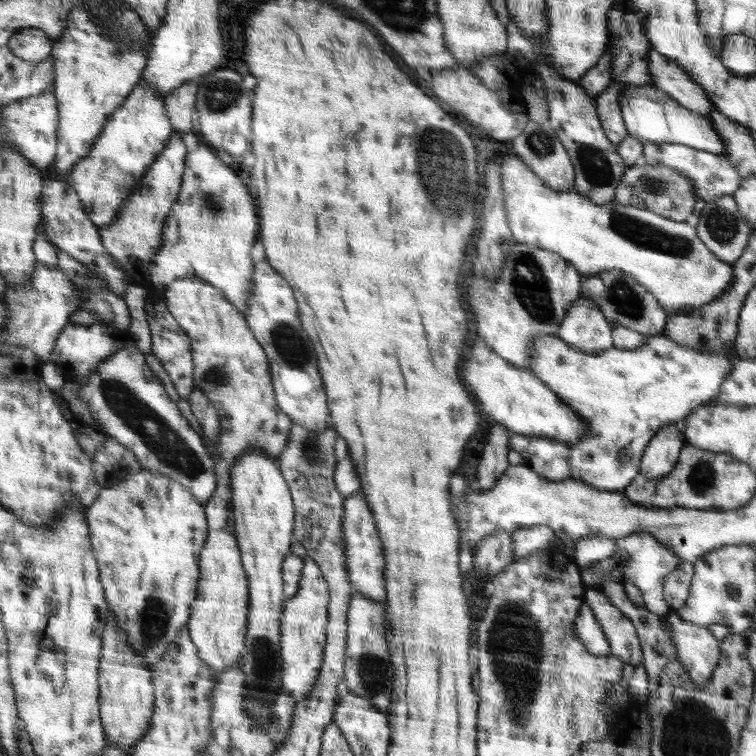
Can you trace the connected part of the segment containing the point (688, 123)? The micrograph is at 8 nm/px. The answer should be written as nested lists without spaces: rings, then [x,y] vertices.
[[[653,85],[626,86],[620,103],[628,134],[641,143],[676,143],[719,155],[726,152],[724,137],[710,117],[678,104],[669,93],[662,92]]]

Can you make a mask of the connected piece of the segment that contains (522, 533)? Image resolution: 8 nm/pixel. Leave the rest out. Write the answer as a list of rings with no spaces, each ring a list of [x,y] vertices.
[[[537,524],[510,532],[514,539],[515,562],[527,558],[534,551],[544,551],[551,548],[550,541],[554,539],[554,531],[550,526]]]

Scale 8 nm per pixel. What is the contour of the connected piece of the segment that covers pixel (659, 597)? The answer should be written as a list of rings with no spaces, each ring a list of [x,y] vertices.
[[[634,531],[634,534],[616,539],[617,550],[613,558],[616,560],[616,566],[611,571],[612,578],[616,581],[634,583],[634,586],[640,589],[645,607],[650,612],[658,615],[666,615],[670,612],[669,603],[664,602],[665,594],[662,594],[662,582],[664,576],[675,571],[682,562],[677,553],[668,545],[659,541],[652,533],[646,531]]]

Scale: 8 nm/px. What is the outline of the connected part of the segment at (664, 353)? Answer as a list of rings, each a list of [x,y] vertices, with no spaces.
[[[662,332],[662,333],[658,333],[657,335],[646,336],[645,344],[643,344],[643,346],[640,346],[634,350],[621,349],[621,348],[612,346],[604,351],[596,351],[596,353],[585,353],[584,351],[582,351],[578,347],[574,347],[574,346],[566,343],[566,341],[562,340],[562,337],[559,337],[557,334],[538,335],[537,342],[534,342],[533,358],[530,359],[530,368],[528,368],[529,371],[531,373],[533,373],[534,376],[538,376],[538,380],[544,381],[545,384],[548,385],[550,389],[553,389],[554,392],[557,393],[557,396],[560,397],[561,400],[564,400],[566,402],[566,404],[568,404],[570,406],[570,408],[572,408],[574,410],[575,414],[577,413],[578,416],[582,416],[582,418],[581,418],[582,421],[585,421],[584,440],[581,440],[581,442],[576,444],[576,446],[570,447],[572,449],[572,452],[571,452],[570,458],[569,458],[569,464],[570,464],[570,468],[573,472],[572,479],[581,480],[581,482],[583,484],[590,485],[590,486],[593,486],[593,488],[601,489],[602,491],[607,491],[607,492],[622,491],[624,488],[629,487],[629,485],[631,483],[633,483],[633,480],[636,479],[637,476],[641,472],[641,460],[643,459],[643,456],[645,455],[645,449],[648,447],[648,444],[653,439],[653,437],[655,435],[657,435],[657,433],[659,431],[661,431],[661,429],[664,426],[668,425],[669,423],[673,423],[673,422],[683,423],[684,420],[686,419],[686,417],[688,417],[688,415],[693,414],[694,410],[697,410],[697,408],[701,407],[703,404],[706,404],[708,402],[710,403],[710,401],[712,399],[715,399],[720,394],[721,387],[724,386],[725,380],[729,378],[730,374],[733,372],[734,368],[736,367],[737,361],[740,359],[738,354],[736,354],[736,349],[734,348],[734,343],[735,343],[735,340],[733,342],[733,348],[732,348],[732,351],[730,351],[730,353],[702,351],[700,349],[697,349],[696,347],[682,346],[681,344],[675,343],[674,340],[670,339],[670,337],[668,335],[666,335],[666,333]]]

